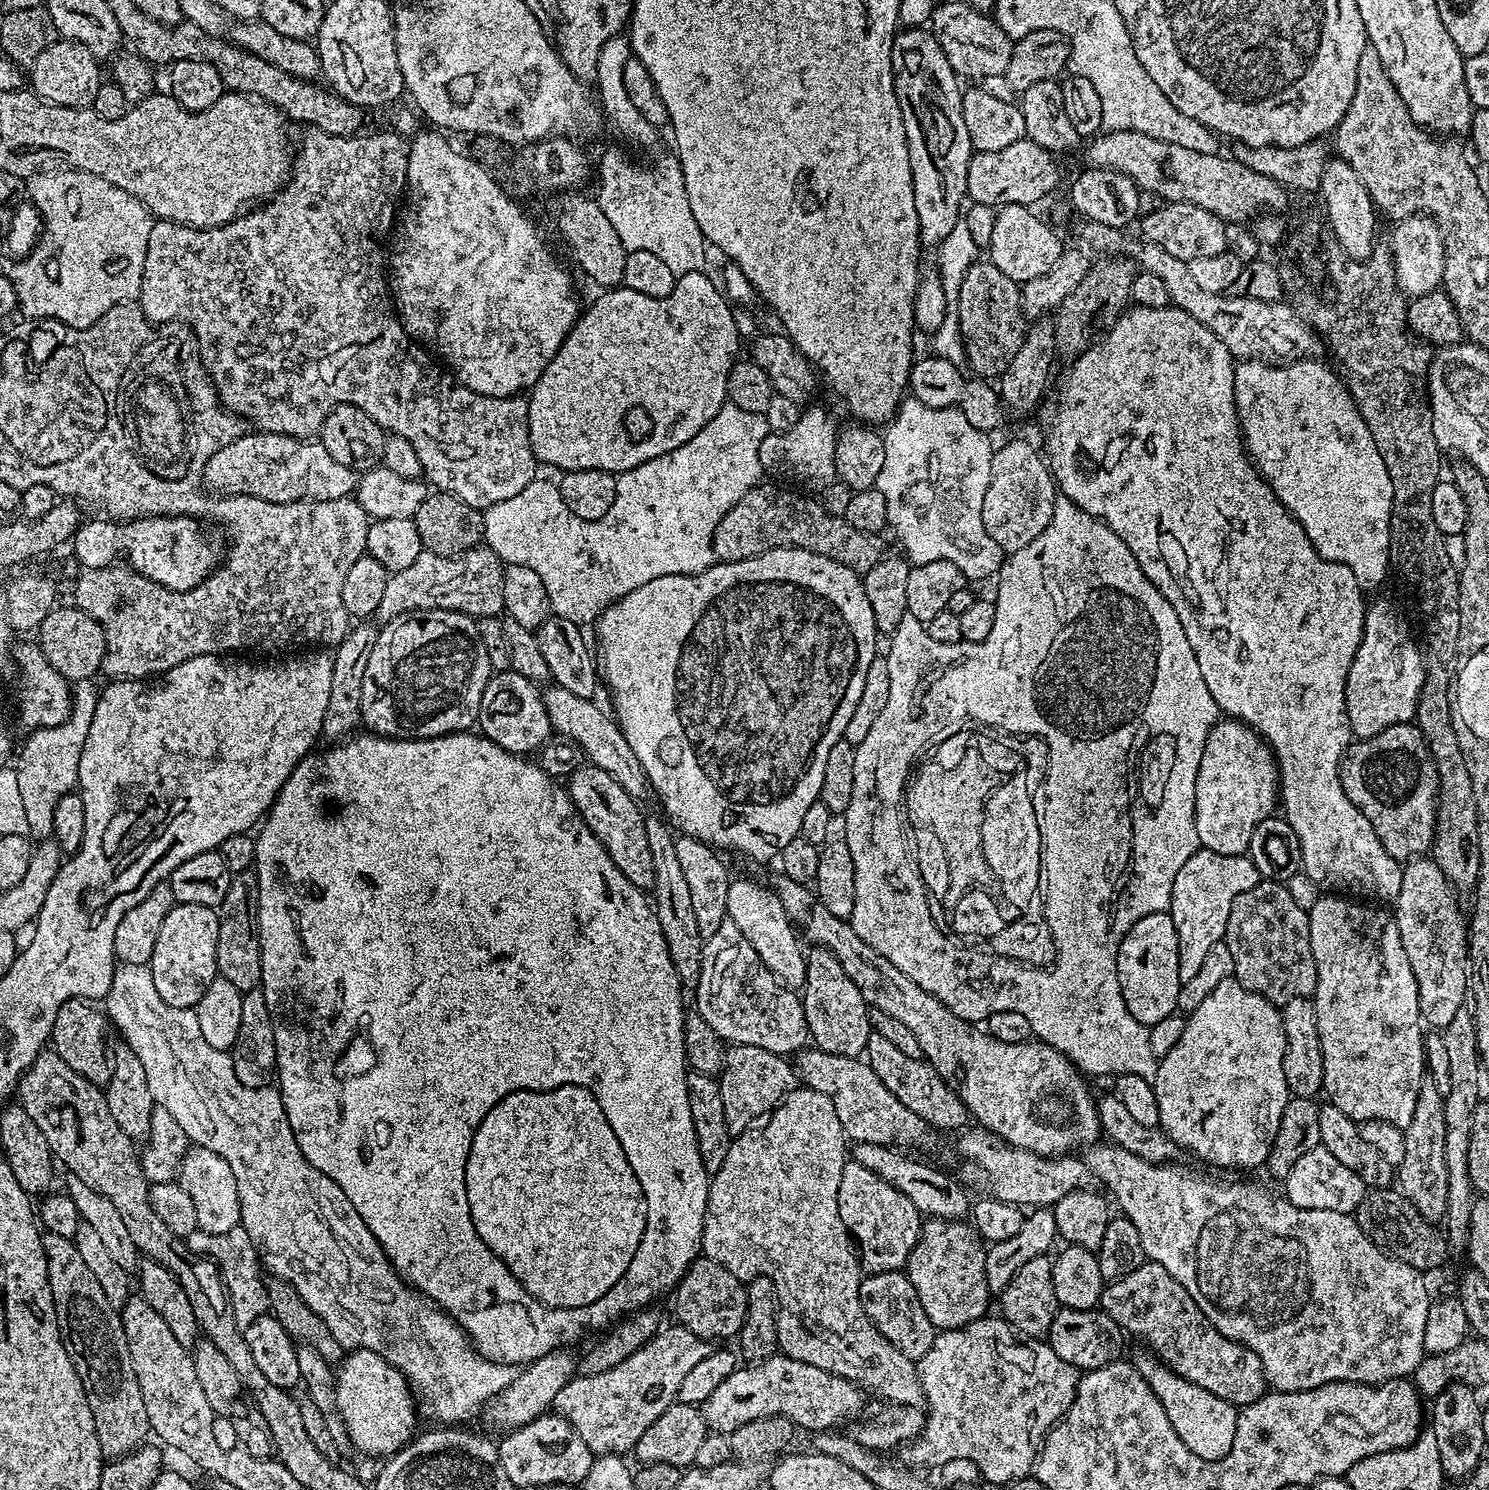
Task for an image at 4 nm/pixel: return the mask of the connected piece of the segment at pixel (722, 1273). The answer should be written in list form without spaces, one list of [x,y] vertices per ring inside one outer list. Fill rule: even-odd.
[[[707,1258],[693,1260],[674,1289],[675,1296],[675,1319],[690,1330],[690,1334],[698,1334],[698,1338],[709,1342],[739,1337],[740,1327],[746,1318],[748,1289],[745,1281],[734,1278],[734,1274],[718,1266],[718,1262]]]

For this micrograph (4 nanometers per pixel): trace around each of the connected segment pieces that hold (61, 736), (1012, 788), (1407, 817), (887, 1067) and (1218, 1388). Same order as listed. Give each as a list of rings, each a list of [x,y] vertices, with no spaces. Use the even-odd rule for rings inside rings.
[[[94,678],[80,679],[73,685],[72,712],[66,722],[54,727],[33,729],[25,742],[18,762],[16,777],[25,807],[28,836],[36,842],[53,837],[54,810],[67,793],[75,791],[78,783],[78,766],[81,762],[82,747],[90,732],[94,709],[100,693]]]
[[[1018,770],[988,796],[980,819],[983,856],[993,879],[997,880],[999,895],[1014,908],[1028,907],[1042,882],[1041,832],[1037,825],[1038,808],[1033,800],[1033,793],[1026,787],[1025,773]]]
[[[1415,723],[1390,726],[1348,745],[1340,760],[1342,790],[1378,834],[1378,842],[1395,860],[1407,862],[1431,849],[1436,830],[1436,797],[1440,779]]]
[[[872,1032],[868,1035],[866,1046],[866,1062],[881,1079],[882,1084],[904,1106],[914,1110],[920,1118],[931,1124],[933,1129],[961,1131],[970,1120],[968,1107],[962,1102],[959,1093],[941,1080],[932,1065],[925,1064],[923,1059],[909,1058],[906,1054],[895,1049],[882,1034]]]
[[[1146,1262],[1138,1270],[1105,1283],[1101,1294],[1102,1311],[1125,1333],[1145,1340],[1147,1347],[1167,1364],[1174,1374],[1218,1394],[1226,1402],[1243,1406],[1253,1404],[1266,1391],[1264,1367],[1245,1344],[1226,1338],[1204,1316],[1203,1310],[1190,1298],[1186,1286],[1178,1282],[1161,1264]]]

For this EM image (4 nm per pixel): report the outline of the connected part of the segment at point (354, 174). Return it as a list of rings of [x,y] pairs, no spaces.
[[[309,127],[305,131],[308,133],[300,140],[300,149],[298,147],[295,149],[288,183],[271,200],[263,201],[259,206],[245,211],[228,224],[217,228],[191,228],[185,224],[176,224],[172,220],[157,219],[150,230],[150,242],[146,246],[144,277],[138,303],[144,317],[153,326],[179,322],[192,329],[195,347],[202,358],[207,358],[213,376],[216,376],[217,382],[214,386],[223,388],[224,399],[221,404],[247,421],[253,429],[307,440],[315,437],[323,428],[330,410],[334,410],[339,404],[353,404],[366,410],[366,414],[377,420],[381,428],[406,438],[406,442],[414,446],[418,453],[418,462],[422,462],[424,467],[423,475],[433,489],[449,492],[452,496],[462,498],[462,502],[483,510],[498,502],[506,502],[506,498],[514,498],[514,494],[526,490],[528,483],[537,479],[538,461],[536,455],[531,452],[528,433],[528,401],[520,394],[515,396],[478,394],[465,384],[461,384],[451,371],[441,367],[423,347],[416,346],[416,349],[412,349],[413,341],[404,332],[399,315],[394,311],[390,284],[386,279],[386,244],[384,248],[384,239],[392,228],[392,219],[395,216],[397,219],[398,216],[396,199],[399,196],[401,199],[406,192],[409,141],[395,130],[387,131],[372,132],[369,136],[364,136],[365,134],[331,136],[321,128]]]

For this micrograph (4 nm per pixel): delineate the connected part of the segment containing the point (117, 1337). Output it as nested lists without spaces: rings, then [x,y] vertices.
[[[47,1233],[44,1253],[60,1337],[64,1340],[66,1354],[70,1354],[70,1362],[74,1362],[74,1370],[82,1376],[86,1402],[90,1404],[98,1434],[98,1446],[106,1458],[125,1456],[149,1439],[150,1429],[119,1311],[110,1306],[94,1273],[86,1267],[82,1254],[78,1254],[75,1239],[67,1240],[58,1234]]]

